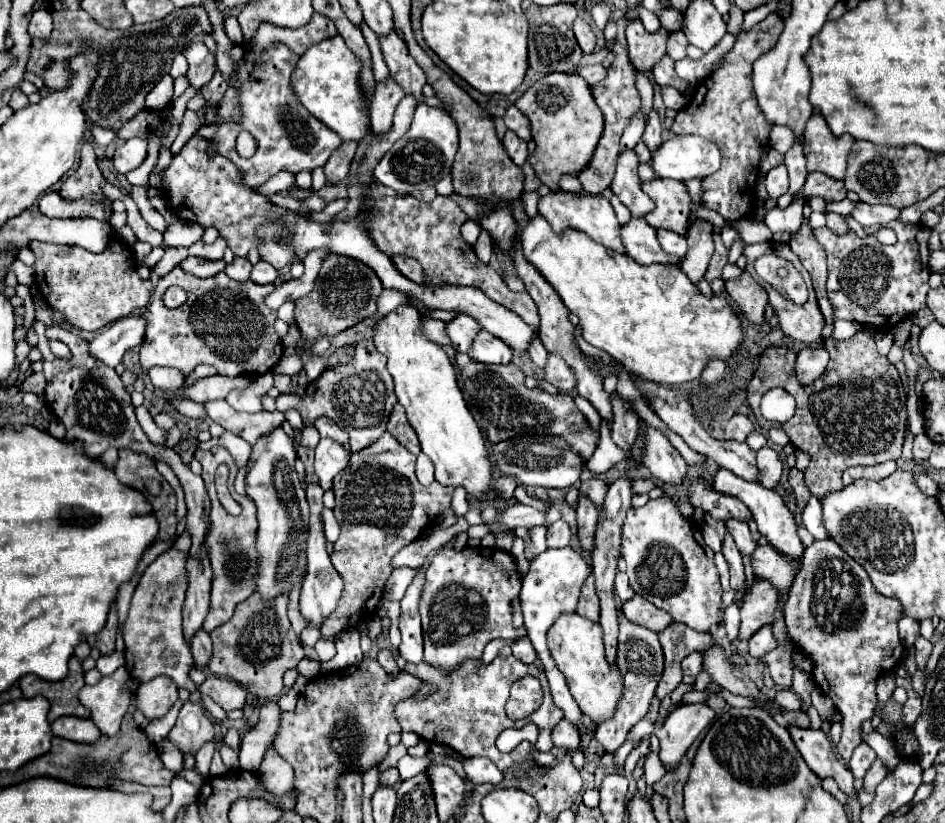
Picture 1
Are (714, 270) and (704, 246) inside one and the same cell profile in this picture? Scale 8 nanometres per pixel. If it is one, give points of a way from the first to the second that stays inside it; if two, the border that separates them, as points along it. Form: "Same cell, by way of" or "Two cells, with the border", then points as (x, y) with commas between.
Two cells, with the border (704, 278), (711, 257), (715, 252), (715, 242), (713, 233), (716, 229)

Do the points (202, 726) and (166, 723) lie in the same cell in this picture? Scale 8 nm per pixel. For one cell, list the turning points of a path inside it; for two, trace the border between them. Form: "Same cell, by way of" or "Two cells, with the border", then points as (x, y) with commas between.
Two cells, with the border (168, 737), (170, 735), (170, 732), (172, 731), (172, 728), (174, 728), (174, 724), (176, 723), (180, 710), (182, 709), (184, 700)

